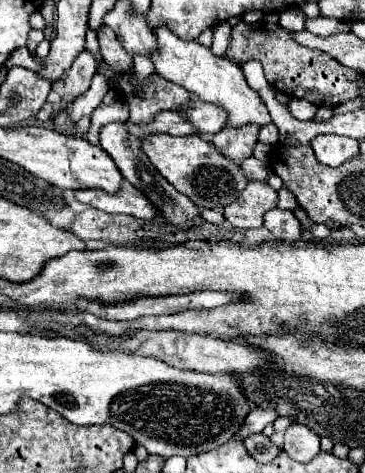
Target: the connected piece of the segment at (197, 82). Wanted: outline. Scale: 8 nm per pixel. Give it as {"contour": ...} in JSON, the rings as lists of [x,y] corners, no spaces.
{"contour":[[[157,25],[155,37],[157,37],[157,51],[151,51],[151,55],[149,55],[155,65],[155,71],[161,77],[173,81],[175,85],[181,85],[187,91],[195,93],[201,101],[225,107],[229,113],[227,127],[239,127],[245,123],[257,123],[263,127],[263,125],[271,123],[265,103],[247,85],[243,71],[237,63],[233,63],[227,57],[213,55],[211,49],[203,47],[199,41],[185,41],[185,39],[175,37],[171,31],[167,31],[167,25]]]}

